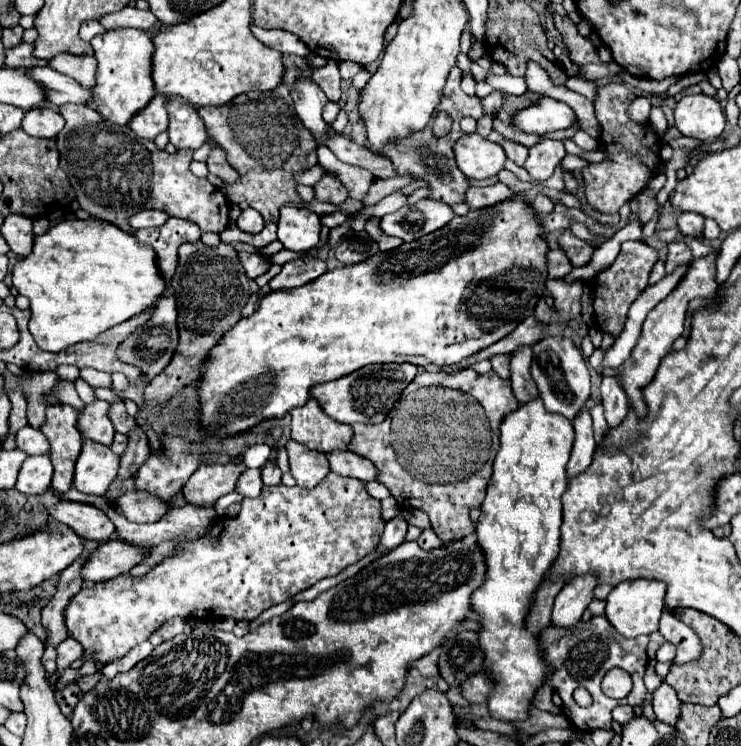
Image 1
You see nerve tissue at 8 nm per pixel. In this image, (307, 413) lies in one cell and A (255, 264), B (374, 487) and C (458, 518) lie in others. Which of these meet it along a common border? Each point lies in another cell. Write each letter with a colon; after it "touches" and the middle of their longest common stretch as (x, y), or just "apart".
A: apart
B: apart
C: touches (351, 437)

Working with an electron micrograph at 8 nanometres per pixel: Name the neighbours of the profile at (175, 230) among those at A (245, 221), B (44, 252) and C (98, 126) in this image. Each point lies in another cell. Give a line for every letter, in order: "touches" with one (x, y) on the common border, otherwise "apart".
A: apart
B: touches (155, 254)
C: touches (188, 219)

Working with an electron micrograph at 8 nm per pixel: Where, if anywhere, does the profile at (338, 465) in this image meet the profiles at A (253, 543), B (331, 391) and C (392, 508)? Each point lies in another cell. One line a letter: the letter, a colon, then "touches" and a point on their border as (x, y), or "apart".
A: touches (347, 476)
B: apart
C: apart

